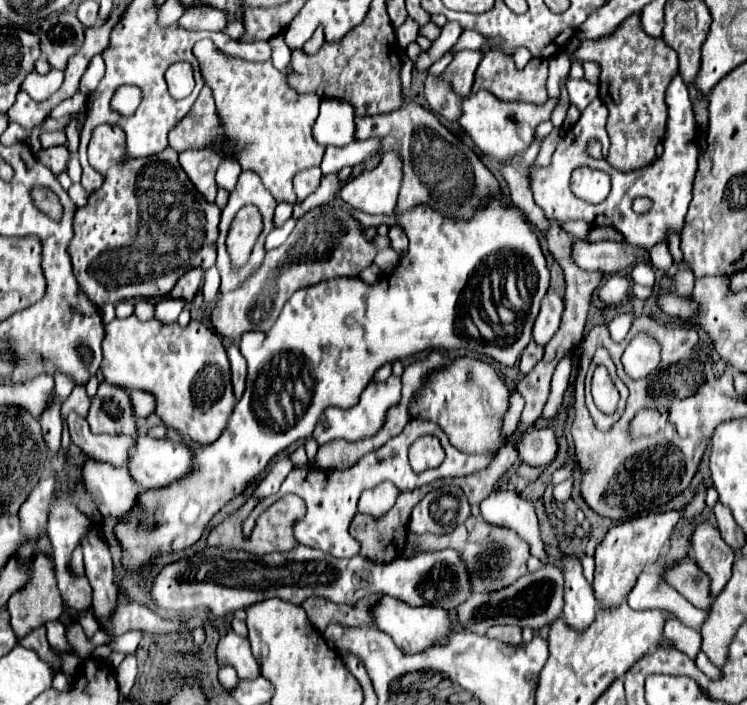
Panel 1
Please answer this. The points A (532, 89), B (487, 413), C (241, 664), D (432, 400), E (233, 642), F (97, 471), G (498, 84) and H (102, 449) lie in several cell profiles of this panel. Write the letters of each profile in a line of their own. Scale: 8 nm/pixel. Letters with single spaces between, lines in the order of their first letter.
A G
B D
C E
F
H

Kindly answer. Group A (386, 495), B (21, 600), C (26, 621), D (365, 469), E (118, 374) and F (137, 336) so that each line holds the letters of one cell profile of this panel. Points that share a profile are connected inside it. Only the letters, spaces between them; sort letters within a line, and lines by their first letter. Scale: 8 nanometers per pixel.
A
B C
D
E F

